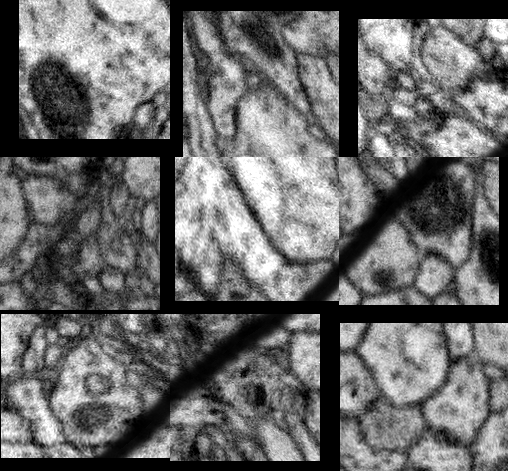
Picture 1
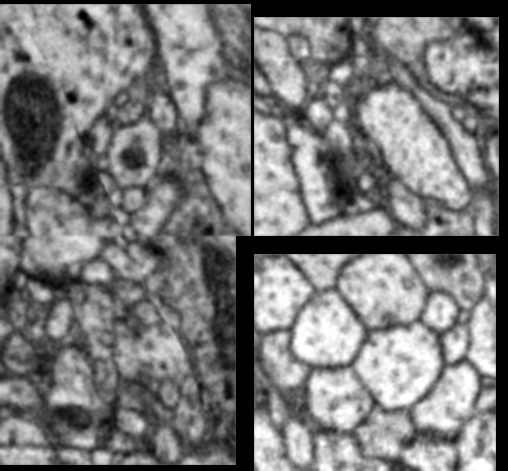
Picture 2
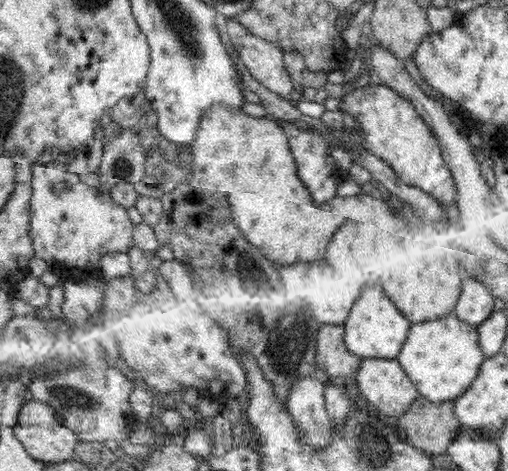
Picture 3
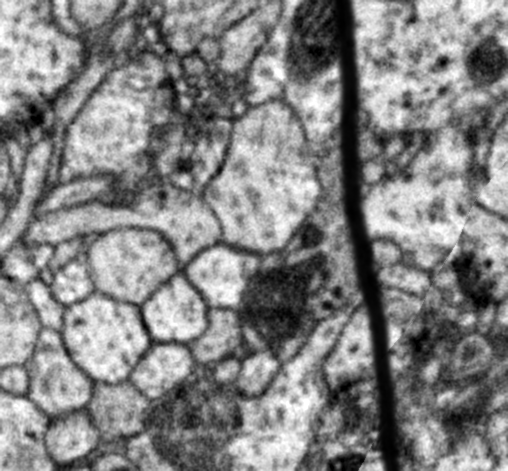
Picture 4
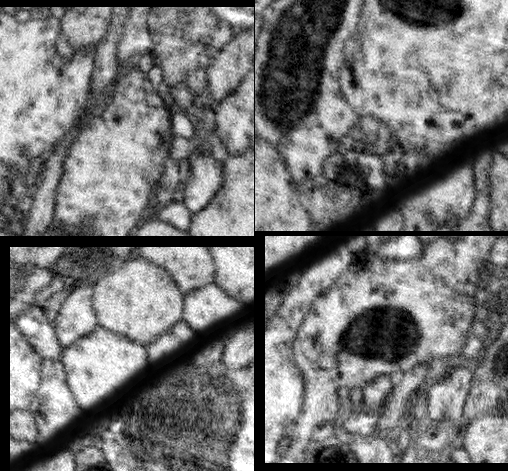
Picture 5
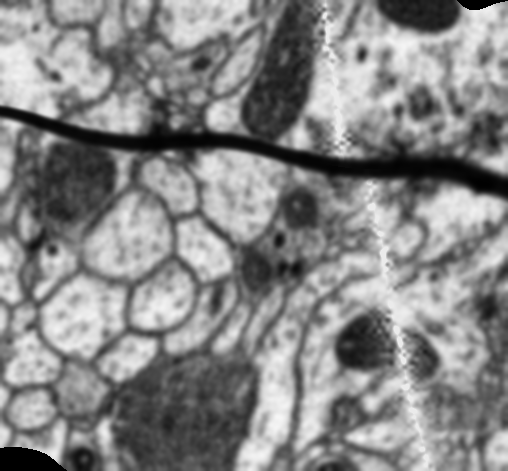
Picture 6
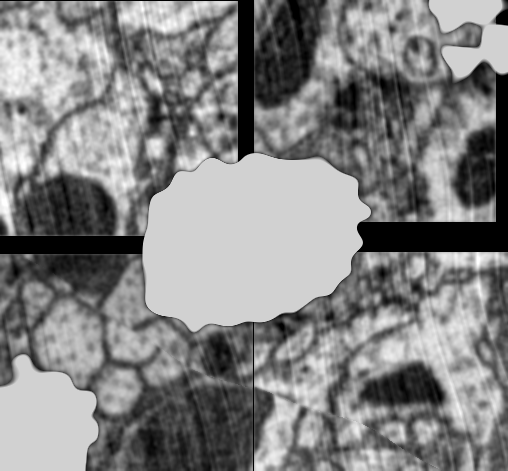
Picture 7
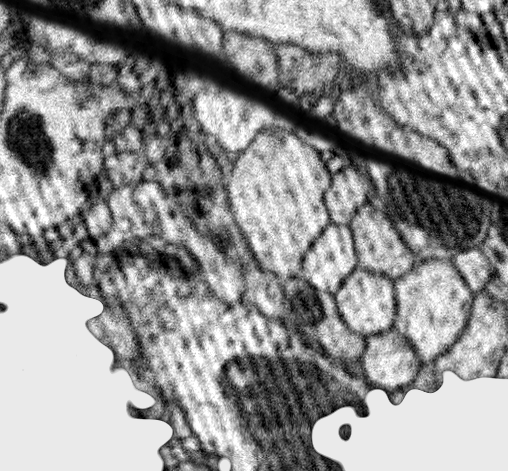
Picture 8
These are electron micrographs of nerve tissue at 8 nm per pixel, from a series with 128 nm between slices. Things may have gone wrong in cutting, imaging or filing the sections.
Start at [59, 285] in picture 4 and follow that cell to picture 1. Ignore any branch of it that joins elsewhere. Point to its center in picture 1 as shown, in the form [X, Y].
[436, 274]

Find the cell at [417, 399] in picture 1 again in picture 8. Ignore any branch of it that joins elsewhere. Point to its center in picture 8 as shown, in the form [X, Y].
[435, 304]

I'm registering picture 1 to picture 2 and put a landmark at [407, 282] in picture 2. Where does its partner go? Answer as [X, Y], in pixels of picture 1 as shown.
[400, 238]

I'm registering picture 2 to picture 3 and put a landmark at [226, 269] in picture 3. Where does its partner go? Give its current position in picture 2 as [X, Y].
[182, 236]

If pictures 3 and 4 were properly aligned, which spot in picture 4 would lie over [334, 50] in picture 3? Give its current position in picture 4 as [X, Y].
[159, 30]

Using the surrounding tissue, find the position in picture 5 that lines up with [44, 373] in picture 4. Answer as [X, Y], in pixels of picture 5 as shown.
[52, 420]

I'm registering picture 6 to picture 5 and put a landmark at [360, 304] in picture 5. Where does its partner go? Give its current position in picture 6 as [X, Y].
[356, 310]

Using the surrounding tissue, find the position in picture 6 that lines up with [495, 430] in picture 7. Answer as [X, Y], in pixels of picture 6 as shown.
[491, 387]

